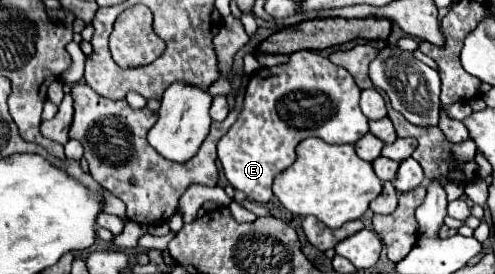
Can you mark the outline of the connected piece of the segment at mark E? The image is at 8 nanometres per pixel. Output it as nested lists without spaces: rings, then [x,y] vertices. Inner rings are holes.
[[[300,50],[290,54],[290,60],[282,66],[260,68],[248,82],[242,110],[228,130],[228,134],[218,142],[218,160],[222,162],[224,176],[240,190],[248,200],[268,204],[272,198],[272,182],[296,160],[296,146],[308,138],[318,136],[330,144],[350,144],[358,142],[364,134],[368,134],[368,118],[360,110],[360,88],[348,70],[332,64],[328,58],[312,52]]]

